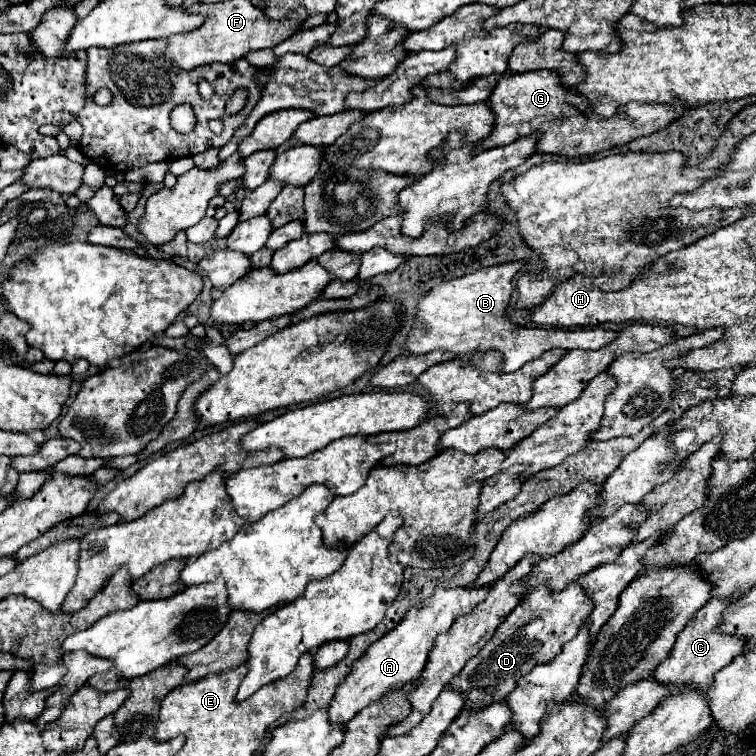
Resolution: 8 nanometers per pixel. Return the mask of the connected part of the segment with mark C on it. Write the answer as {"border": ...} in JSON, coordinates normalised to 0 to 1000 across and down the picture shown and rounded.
{"border":[[[981,786],[966,788],[966,791],[942,791],[937,799],[929,802],[918,812],[918,820],[907,825],[902,839],[897,839],[897,847],[892,852],[892,862],[865,886],[865,897],[876,899],[876,905],[892,905],[892,907],[910,907],[918,905],[923,910],[937,910],[944,899],[944,892],[963,881],[974,868],[979,868],[987,860],[984,844],[976,844],[971,839],[955,839],[950,831],[955,828],[955,812],[966,796],[974,796]]]}

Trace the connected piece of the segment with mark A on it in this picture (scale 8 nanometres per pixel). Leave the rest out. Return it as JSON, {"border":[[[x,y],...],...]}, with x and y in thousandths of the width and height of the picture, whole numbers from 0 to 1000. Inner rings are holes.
{"border":[[[651,772],[635,778],[577,778],[569,791],[561,791],[548,804],[542,804],[542,810],[537,810],[537,815],[524,831],[511,836],[511,841],[497,847],[492,857],[471,873],[463,894],[447,907],[442,926],[437,929],[437,952],[460,955],[471,942],[476,942],[492,929],[500,929],[503,921],[508,921],[511,915],[532,910],[540,899],[553,897],[577,852],[577,841],[593,836],[603,815],[619,812],[648,786],[648,780]]]}

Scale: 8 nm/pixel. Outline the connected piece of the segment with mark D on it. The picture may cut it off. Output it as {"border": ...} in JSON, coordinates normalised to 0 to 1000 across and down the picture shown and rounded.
{"border":[[[759,767],[743,783],[722,783],[722,778],[706,778],[698,783],[672,817],[659,828],[653,844],[616,876],[614,886],[595,902],[601,913],[614,915],[616,937],[640,937],[656,926],[667,926],[706,881],[730,873],[743,854],[757,847],[767,828],[783,812],[780,788]]]}

